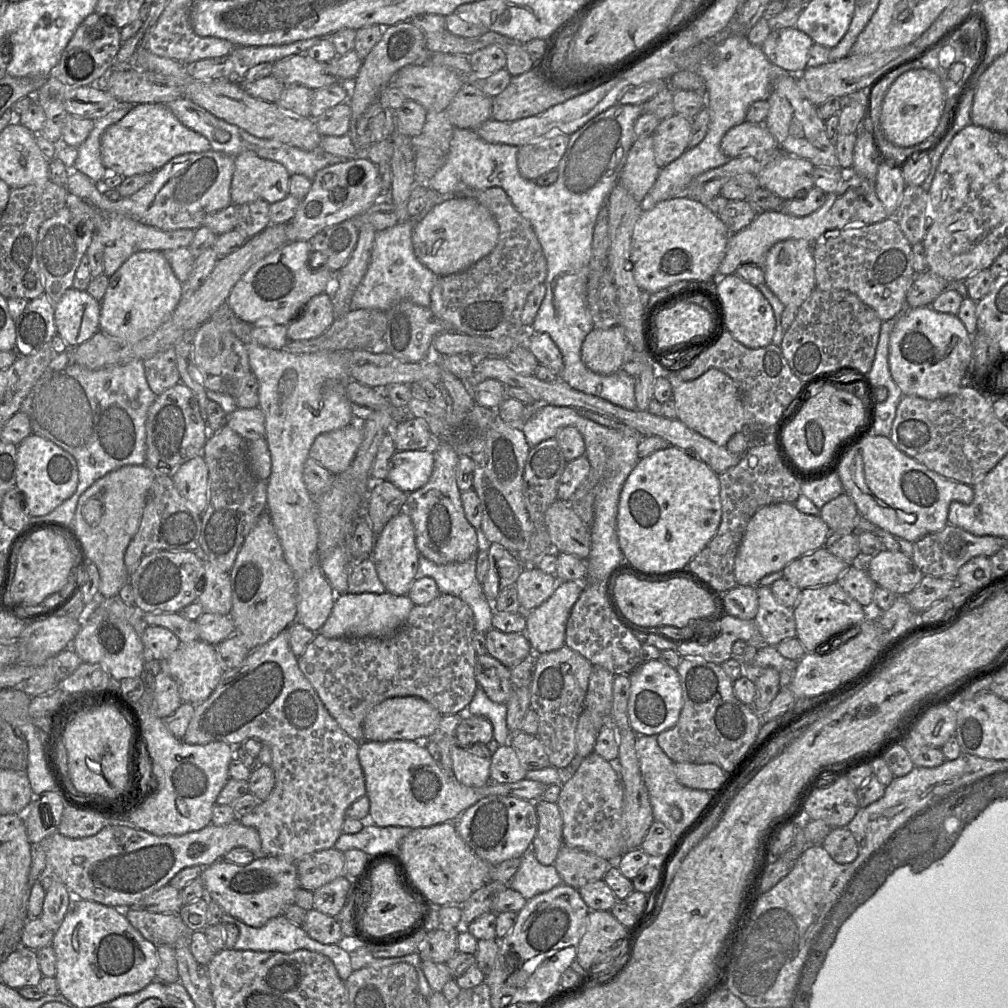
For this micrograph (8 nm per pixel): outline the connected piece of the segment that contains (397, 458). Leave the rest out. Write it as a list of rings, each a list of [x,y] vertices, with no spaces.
[[[432,449],[396,451],[389,461],[387,480],[410,494],[429,481],[433,466]]]

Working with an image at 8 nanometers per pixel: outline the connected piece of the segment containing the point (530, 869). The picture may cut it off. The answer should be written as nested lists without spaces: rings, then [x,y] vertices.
[[[528,849],[521,857],[521,864],[509,882],[512,888],[528,901],[562,884],[562,879],[554,865],[542,865],[534,852]]]

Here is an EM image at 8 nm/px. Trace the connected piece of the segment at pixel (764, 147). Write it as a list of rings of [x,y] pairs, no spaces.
[[[744,121],[730,128],[721,140],[720,148],[731,159],[739,156],[751,156],[758,160],[772,160],[778,154],[784,153],[779,152],[777,141],[763,123],[752,123],[749,121]]]

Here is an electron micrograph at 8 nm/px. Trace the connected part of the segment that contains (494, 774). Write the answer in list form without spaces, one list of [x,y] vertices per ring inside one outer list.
[[[508,743],[500,746],[492,754],[490,765],[490,782],[497,784],[515,783],[525,779],[527,771],[522,767],[520,760]]]

